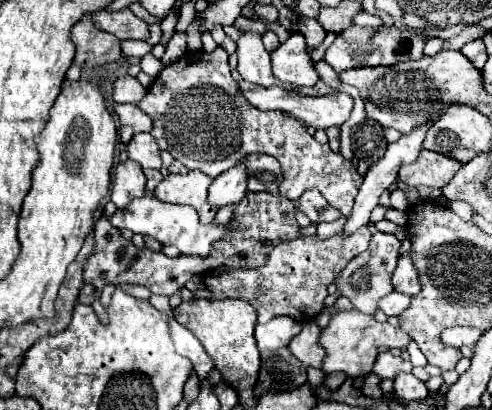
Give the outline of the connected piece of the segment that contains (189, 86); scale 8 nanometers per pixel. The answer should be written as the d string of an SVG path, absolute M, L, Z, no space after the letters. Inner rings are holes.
M218 46L218 50L206 54L206 52L190 52L184 54L180 60L168 64L154 80L154 84L148 88L148 94L138 104L140 110L144 110L152 120L152 136L156 138L160 150L168 150L176 160L180 160L190 170L202 170L204 174L216 178L222 172L230 170L240 158L246 156L246 148L250 152L266 152L274 156L284 170L284 180L280 184L280 194L288 200L298 200L308 188L318 188L320 194L340 210L344 216L350 214L354 196L358 194L358 188L362 186L362 176L356 172L356 166L342 158L342 154L336 154L330 150L328 144L320 144L306 132L306 126L300 124L300 120L284 114L284 112L262 112L254 108L244 96L240 96L240 88L236 80L230 74L228 66L228 54Z

